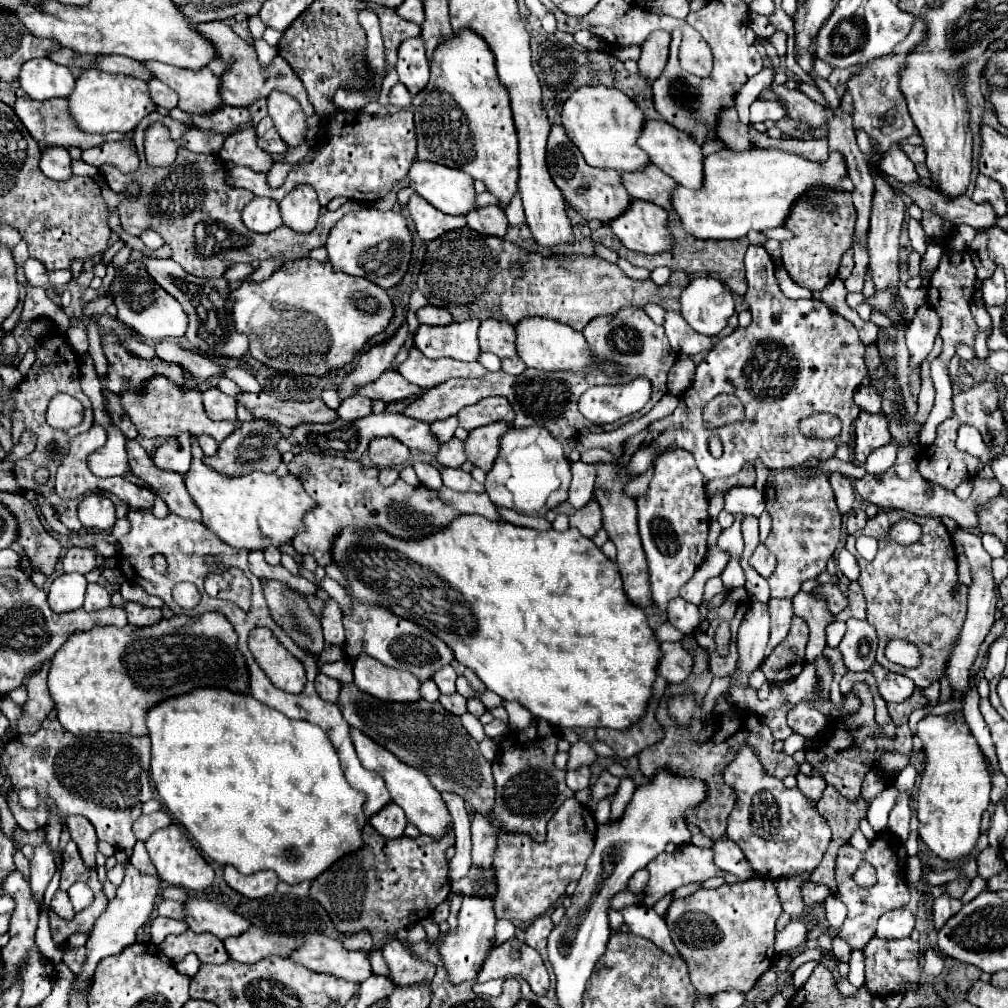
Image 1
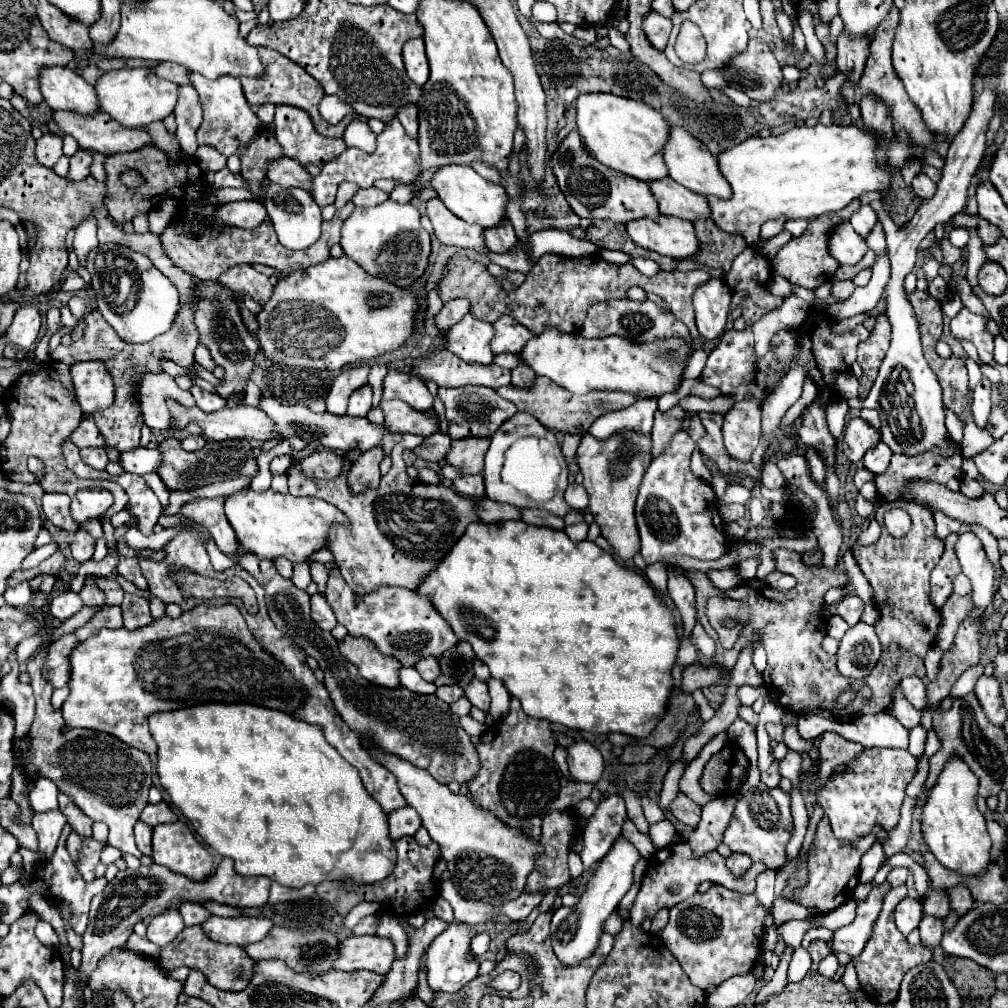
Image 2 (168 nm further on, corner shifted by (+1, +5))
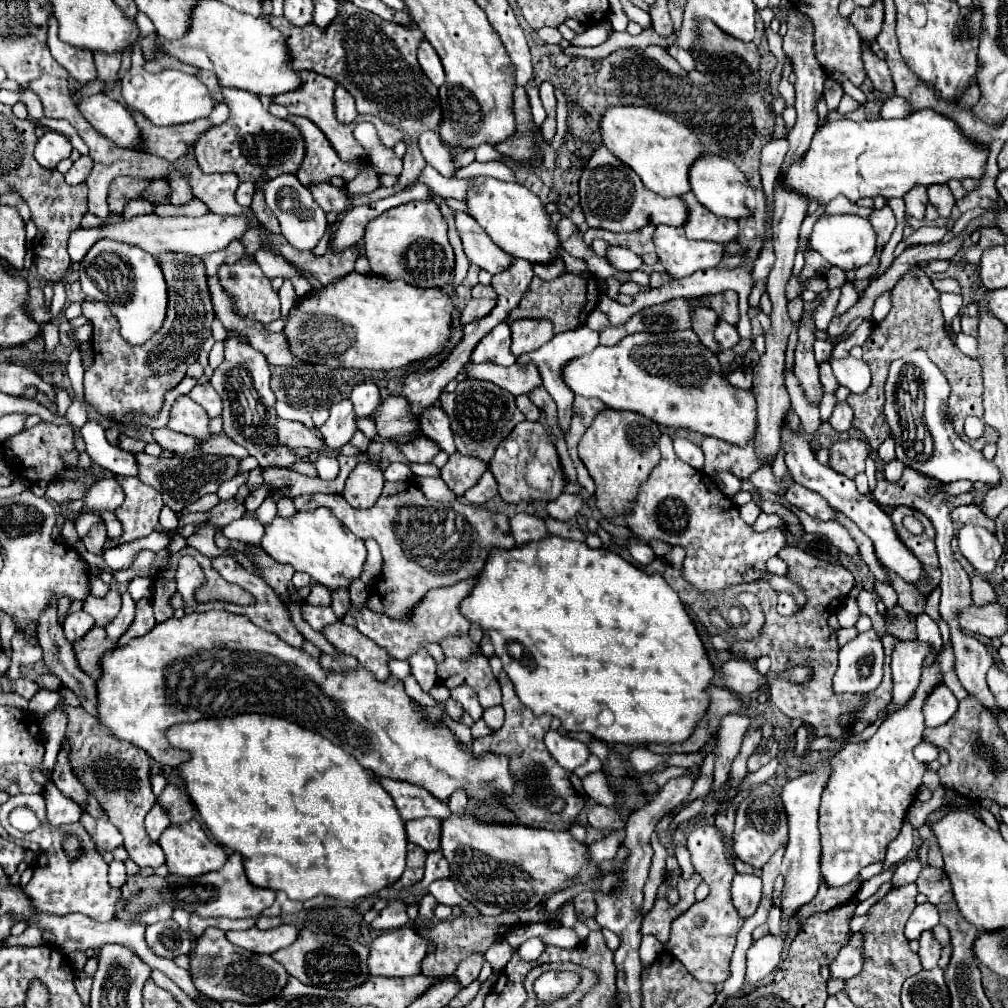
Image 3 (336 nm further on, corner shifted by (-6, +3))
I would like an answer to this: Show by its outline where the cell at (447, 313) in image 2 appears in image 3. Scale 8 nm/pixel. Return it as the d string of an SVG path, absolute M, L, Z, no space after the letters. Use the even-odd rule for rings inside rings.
M471 298L465 304L465 308L461 310L461 324L469 324L473 320L487 316L495 304L497 304L495 300L475 300L475 298Z

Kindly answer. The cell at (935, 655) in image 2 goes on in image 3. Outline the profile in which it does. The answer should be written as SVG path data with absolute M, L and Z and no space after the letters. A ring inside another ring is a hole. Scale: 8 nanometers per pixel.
M919 614L917 616L917 640L929 644L929 652L937 654L941 650L941 634L937 624L927 616L927 614Z

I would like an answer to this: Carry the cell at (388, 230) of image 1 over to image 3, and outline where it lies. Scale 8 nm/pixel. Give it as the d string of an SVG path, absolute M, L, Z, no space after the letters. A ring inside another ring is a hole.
M435 202L401 204L369 220L363 244L373 274L385 280L401 278L417 288L439 288L453 278L453 248L447 240L447 224Z

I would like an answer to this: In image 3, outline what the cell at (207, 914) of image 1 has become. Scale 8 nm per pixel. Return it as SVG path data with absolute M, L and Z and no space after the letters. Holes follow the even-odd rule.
M281 924L277 928L269 928L269 930L259 930L259 928L251 928L251 930L243 930L243 932L227 932L227 940L239 948L245 948L249 952L255 954L273 954L279 948L289 946L295 936L297 936L299 928L297 926L289 926L289 924Z

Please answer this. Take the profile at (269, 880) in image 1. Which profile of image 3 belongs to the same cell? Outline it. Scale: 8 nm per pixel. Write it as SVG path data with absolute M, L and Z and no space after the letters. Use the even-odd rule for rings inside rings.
M231 854L225 866L217 872L209 872L197 878L183 878L183 876L127 876L125 884L121 886L119 902L115 904L115 920L121 922L137 922L141 918L141 912L145 912L151 906L163 906L169 904L171 908L183 908L187 912L195 912L203 918L207 916L225 916L225 918L255 918L265 908L269 908L275 900L275 892L267 888L253 886L243 870L241 856Z

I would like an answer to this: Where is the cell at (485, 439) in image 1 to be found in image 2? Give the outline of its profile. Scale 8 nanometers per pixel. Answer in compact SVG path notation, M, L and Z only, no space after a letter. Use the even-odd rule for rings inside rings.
M456 440L446 454L446 462L458 468L462 476L478 474L484 470L484 454L488 444L490 440Z

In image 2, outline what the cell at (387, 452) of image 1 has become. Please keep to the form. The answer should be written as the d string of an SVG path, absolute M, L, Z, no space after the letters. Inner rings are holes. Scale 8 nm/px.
M380 446L370 448L360 454L360 458L348 470L350 492L364 492L370 488L378 488L380 484L378 464L382 458L384 458L384 450Z

